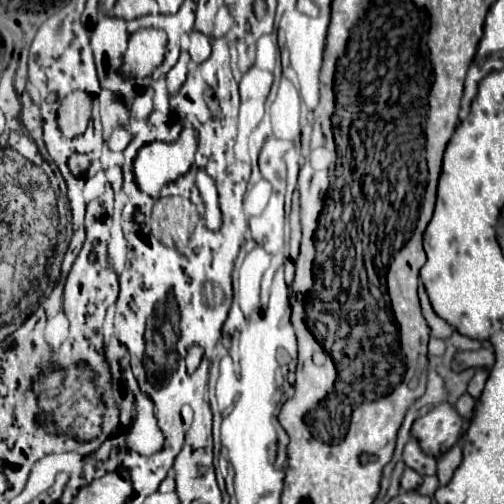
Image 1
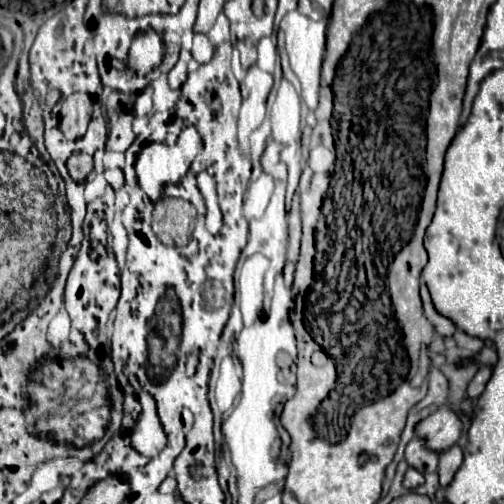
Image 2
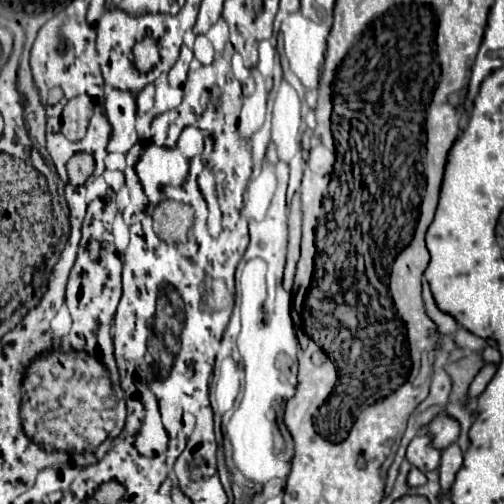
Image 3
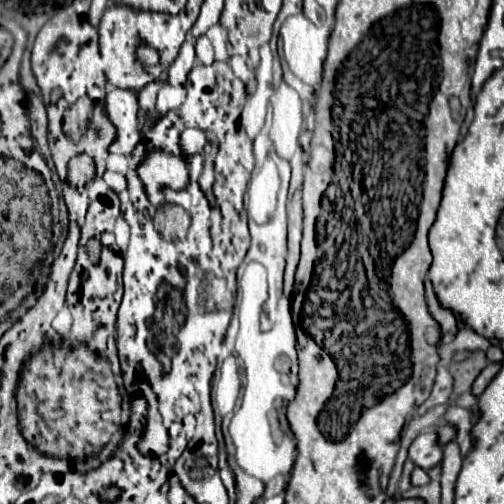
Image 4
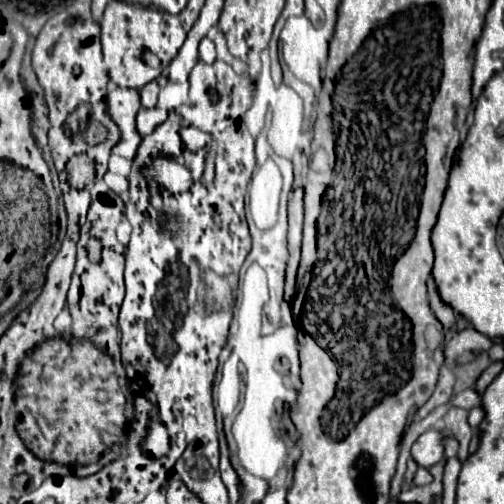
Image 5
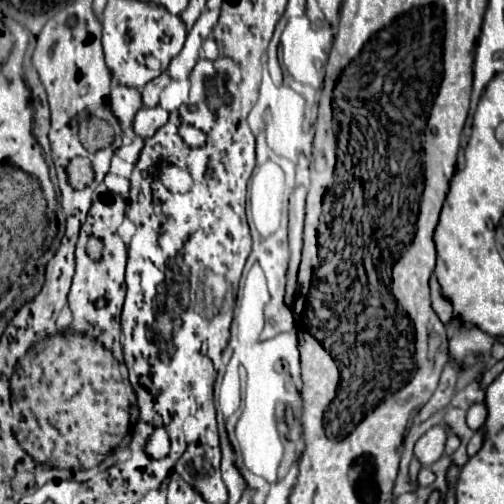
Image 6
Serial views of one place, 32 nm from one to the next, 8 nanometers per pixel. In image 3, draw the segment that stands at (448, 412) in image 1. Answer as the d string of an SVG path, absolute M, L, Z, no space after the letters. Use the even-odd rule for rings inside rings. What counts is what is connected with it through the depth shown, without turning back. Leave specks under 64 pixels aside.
M440 414L438 418L434 418L434 420L430 422L428 430L430 430L430 434L434 436L432 444L434 444L436 448L440 448L440 450L446 448L446 446L450 446L452 442L456 442L456 438L458 438L458 434L460 434L458 422L452 420L452 418L446 416L446 414Z

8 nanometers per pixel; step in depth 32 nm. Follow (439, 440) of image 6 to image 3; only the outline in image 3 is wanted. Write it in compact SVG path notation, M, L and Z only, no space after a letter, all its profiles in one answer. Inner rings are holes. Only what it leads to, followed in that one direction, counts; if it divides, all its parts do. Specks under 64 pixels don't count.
M418 434L406 452L406 458L412 462L412 466L420 468L422 472L430 472L438 468L440 464L440 450L432 446L432 434Z

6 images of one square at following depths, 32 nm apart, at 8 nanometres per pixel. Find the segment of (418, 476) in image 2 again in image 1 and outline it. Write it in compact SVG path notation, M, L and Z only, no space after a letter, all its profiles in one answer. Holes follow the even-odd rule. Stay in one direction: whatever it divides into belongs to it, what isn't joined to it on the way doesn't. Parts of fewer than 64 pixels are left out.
M406 468L404 470L404 476L402 476L402 480L400 480L400 486L402 486L402 490L416 490L420 484L422 484L422 476L416 472L416 470L412 470L412 468Z

